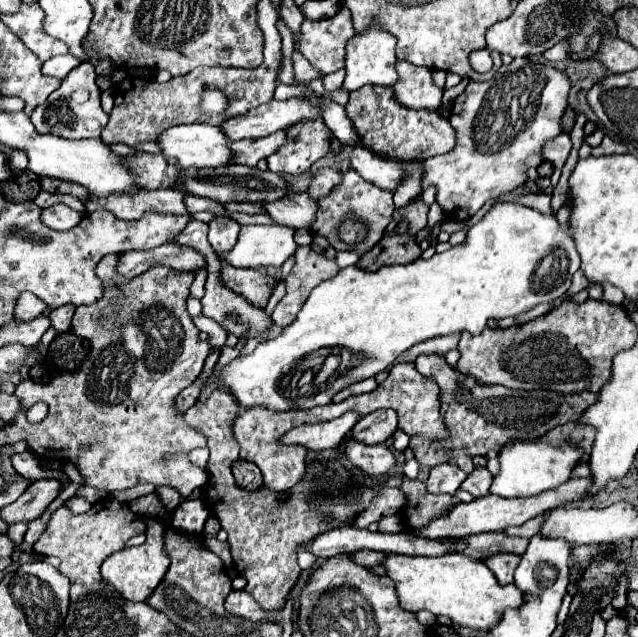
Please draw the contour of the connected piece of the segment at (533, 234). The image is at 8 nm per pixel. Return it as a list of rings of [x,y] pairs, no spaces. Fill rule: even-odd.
[[[500,201],[496,203],[484,219],[480,219],[474,227],[470,227],[466,243],[448,249],[446,253],[436,253],[430,261],[418,259],[408,265],[392,265],[382,267],[376,273],[366,273],[358,267],[346,267],[336,277],[320,283],[310,297],[306,299],[304,307],[300,309],[298,317],[284,329],[284,333],[272,341],[260,343],[250,355],[240,355],[228,365],[224,365],[220,371],[214,367],[212,375],[204,381],[204,389],[212,383],[218,383],[218,389],[226,389],[242,409],[250,407],[266,407],[270,411],[292,411],[292,409],[312,409],[316,405],[328,405],[332,397],[342,391],[344,387],[358,383],[362,379],[374,377],[376,373],[384,371],[394,363],[394,359],[410,349],[412,345],[438,337],[438,335],[450,335],[456,331],[466,329],[472,335],[478,335],[488,319],[504,319],[504,317],[516,317],[518,313],[524,313],[532,309],[538,303],[552,303],[558,297],[562,297],[568,287],[572,275],[580,269],[580,257],[576,253],[574,239],[566,229],[560,227],[558,219],[554,215],[544,215],[536,209],[530,209],[522,203],[512,201]],[[554,249],[562,249],[566,253],[566,259],[570,267],[566,267],[566,287],[554,289],[560,293],[536,293],[532,289],[532,275],[538,267],[540,259]],[[340,349],[348,349],[354,355],[360,355],[360,361],[356,361],[346,373],[328,373],[326,359],[330,353],[336,353]],[[304,359],[304,389],[296,389],[298,393],[282,393],[286,391],[282,385],[282,379],[296,367],[296,363]]]

